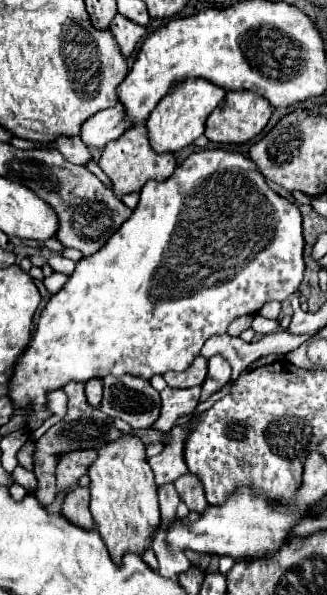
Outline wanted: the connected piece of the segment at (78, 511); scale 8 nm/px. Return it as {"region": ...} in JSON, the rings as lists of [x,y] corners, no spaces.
{"region":[[[73,487],[63,501],[61,515],[69,519],[73,525],[83,529],[93,529],[93,517],[89,511],[89,489],[87,487]]]}

